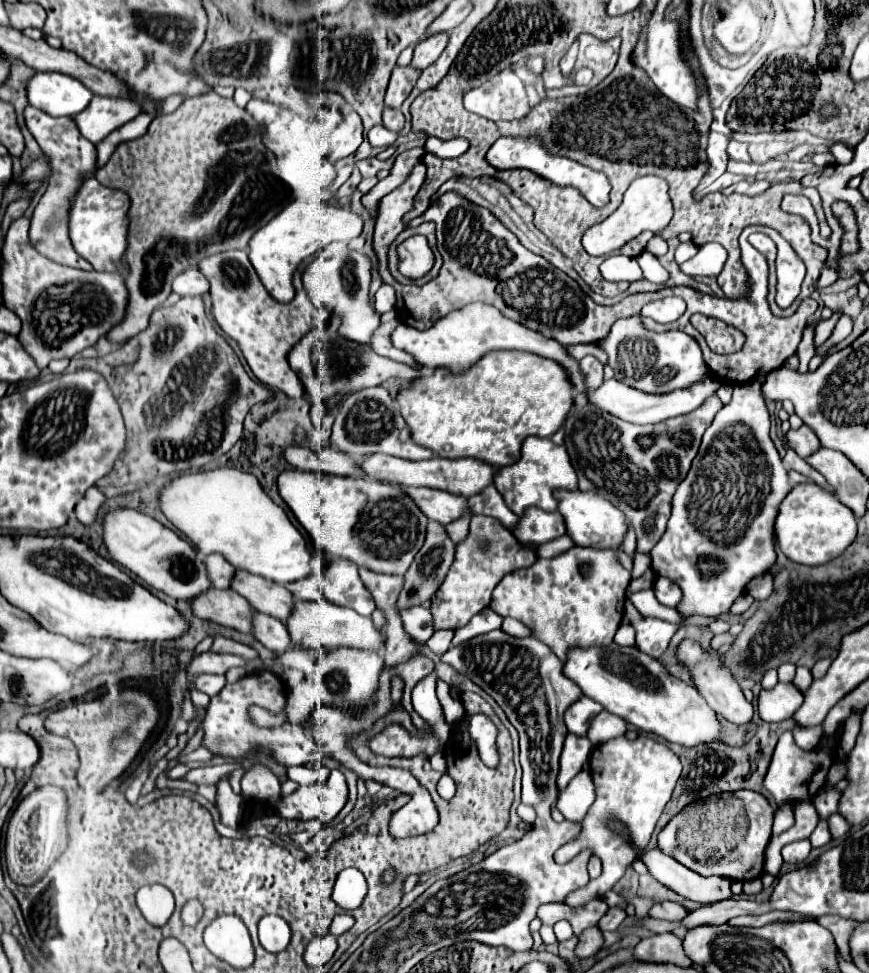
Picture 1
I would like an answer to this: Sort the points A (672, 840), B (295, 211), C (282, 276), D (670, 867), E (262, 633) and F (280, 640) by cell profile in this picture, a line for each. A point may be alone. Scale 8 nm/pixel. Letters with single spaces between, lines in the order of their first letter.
A
B C
D
E F

